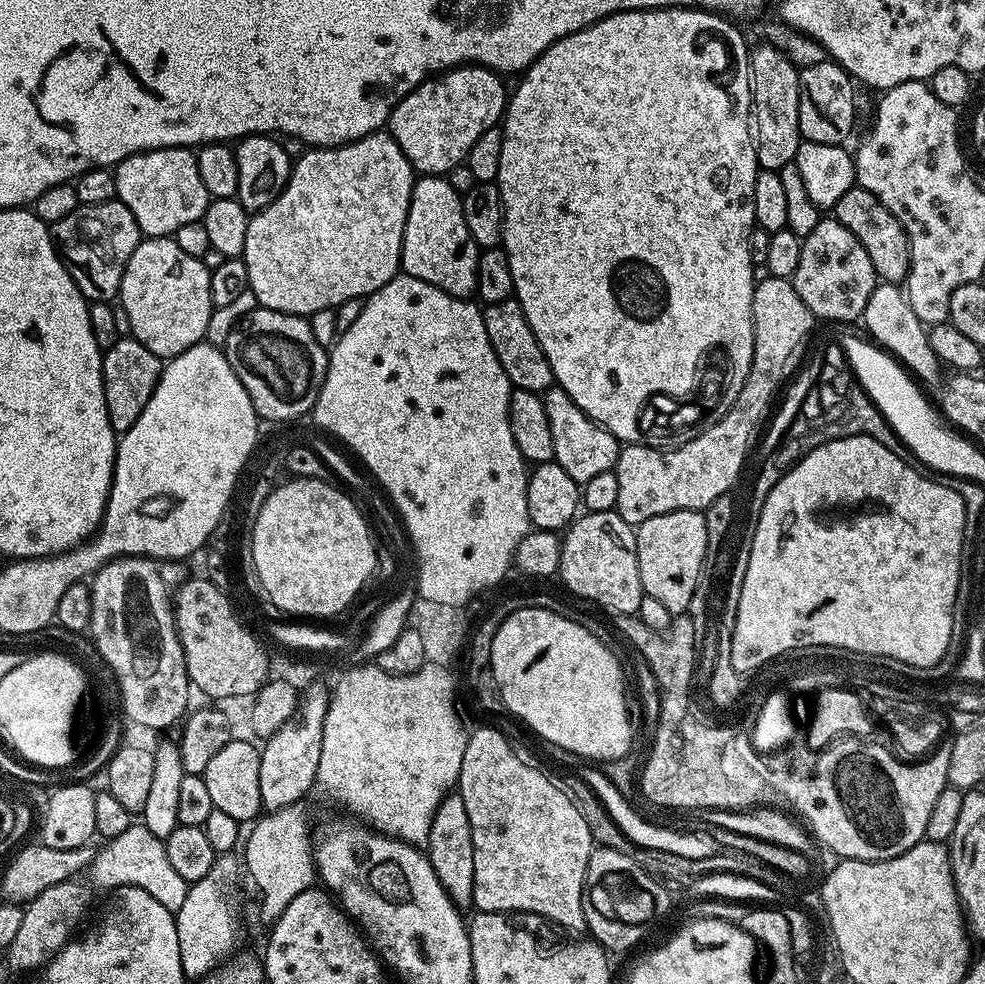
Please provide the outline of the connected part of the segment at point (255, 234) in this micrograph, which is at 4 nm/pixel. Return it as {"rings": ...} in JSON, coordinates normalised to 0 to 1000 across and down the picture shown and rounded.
{"rings":[[[393,132],[377,134],[375,138],[363,140],[357,146],[345,146],[341,150],[314,149],[306,155],[298,163],[296,175],[292,178],[290,189],[284,194],[282,201],[278,201],[278,205],[274,205],[274,209],[270,209],[265,215],[259,216],[252,226],[250,250],[246,263],[252,275],[253,294],[261,301],[263,312],[312,323],[318,321],[323,315],[340,314],[347,307],[373,303],[376,299],[388,295],[388,291],[392,291],[392,287],[396,287],[396,283],[400,283],[407,275],[406,259],[410,227],[412,217],[416,213],[419,186],[418,166],[412,161],[412,157],[408,157],[404,144],[400,144],[398,135]]]}

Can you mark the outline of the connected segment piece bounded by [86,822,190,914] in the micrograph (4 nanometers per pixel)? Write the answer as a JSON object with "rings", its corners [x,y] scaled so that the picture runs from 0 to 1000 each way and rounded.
{"rings":[[[136,835],[127,847],[107,855],[104,860],[94,867],[93,875],[87,883],[88,895],[95,902],[97,900],[115,905],[125,901],[146,903],[176,929],[185,923],[193,901],[192,895],[177,886],[169,871],[166,855],[153,848],[145,836]]]}

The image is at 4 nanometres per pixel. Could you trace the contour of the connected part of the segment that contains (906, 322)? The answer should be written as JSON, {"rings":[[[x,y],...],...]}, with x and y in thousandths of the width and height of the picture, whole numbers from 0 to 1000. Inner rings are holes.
{"rings":[[[890,288],[887,299],[883,299],[883,307],[879,307],[875,329],[881,332],[880,340],[892,353],[908,362],[931,387],[955,385],[954,366],[948,360],[948,356],[944,356],[939,330],[934,328],[928,315],[924,315],[920,308],[919,294],[915,290]]]}

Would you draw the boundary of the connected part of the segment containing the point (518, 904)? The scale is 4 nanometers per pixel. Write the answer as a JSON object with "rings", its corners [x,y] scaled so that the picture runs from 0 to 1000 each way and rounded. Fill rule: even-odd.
{"rings":[[[487,740],[480,743],[475,750],[473,766],[469,770],[469,783],[465,794],[465,804],[469,815],[473,815],[473,827],[477,831],[477,843],[481,852],[481,904],[479,919],[488,927],[540,927],[550,931],[565,944],[577,949],[589,949],[594,946],[593,926],[591,925],[591,904],[595,892],[595,880],[603,861],[599,848],[599,839],[595,839],[595,831],[587,823],[580,809],[573,804],[568,796],[564,797],[556,789],[551,789],[540,776],[535,776],[522,761],[516,757],[516,752],[504,740]]]}

